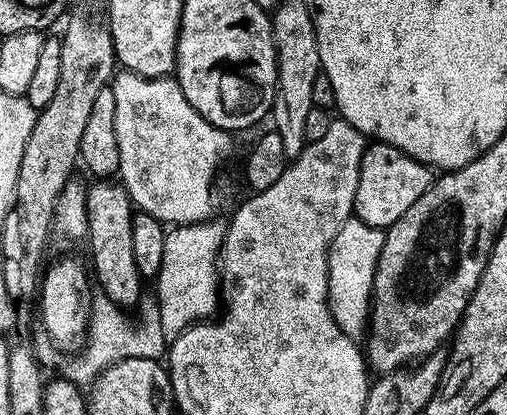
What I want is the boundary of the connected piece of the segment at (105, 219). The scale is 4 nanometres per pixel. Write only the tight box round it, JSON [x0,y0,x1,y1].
[86,179,144,307]

